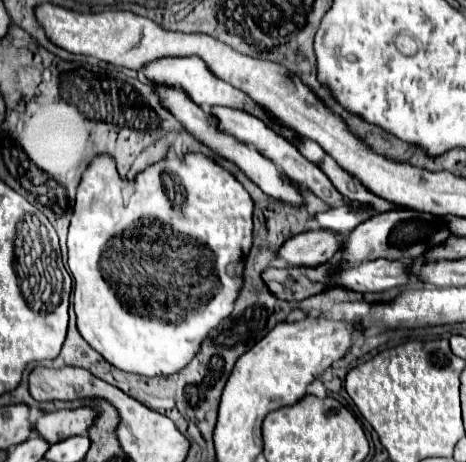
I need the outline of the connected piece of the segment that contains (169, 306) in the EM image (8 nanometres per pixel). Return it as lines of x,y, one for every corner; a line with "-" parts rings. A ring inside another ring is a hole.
188,153
180,159
164,159
152,167
148,167
146,171
138,173
138,177
132,181
120,179
116,165
110,157
96,157
90,163
90,167
86,169
82,183
78,187
76,205
73,206
70,229
68,229
68,269
74,277
76,325
78,325
80,335
84,337
84,341
88,341
88,345
94,351
98,351
110,365
114,365
122,371
144,375
144,377
170,377
170,375
180,373
196,357
202,341
208,339
210,331
214,327
218,327
220,321
230,317
230,313
234,309
236,297
240,295
240,289
244,287
246,257
254,243
252,215
254,215
254,203
252,203
252,197
248,195
248,191
226,169
222,169
218,163
214,163
214,159
210,159
202,153
-
166,257
176,257
176,263
178,263
172,273
172,299
166,299
164,291
160,289
160,269
166,271

